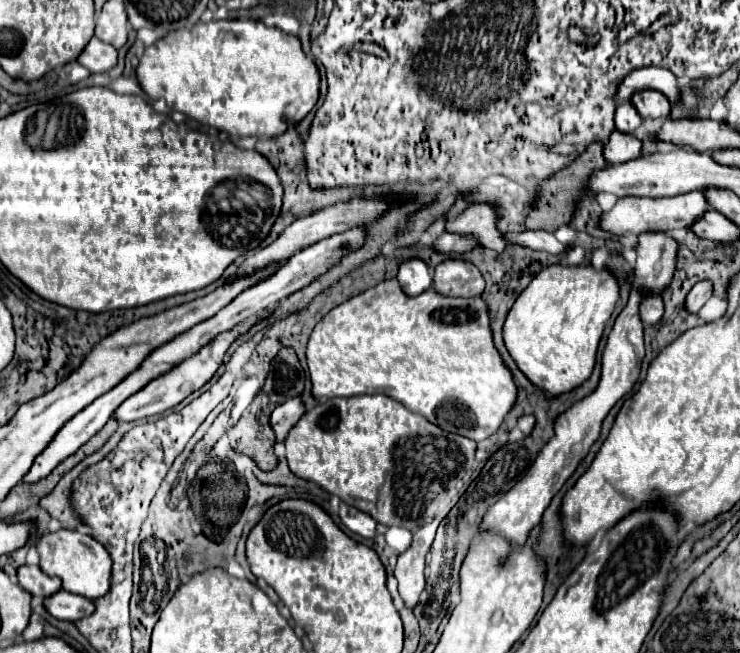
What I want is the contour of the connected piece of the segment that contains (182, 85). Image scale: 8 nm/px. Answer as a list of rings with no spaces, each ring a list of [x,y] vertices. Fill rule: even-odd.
[[[253,19],[209,21],[191,29],[179,29],[159,39],[155,45],[147,47],[139,59],[137,79],[153,101],[165,99],[171,109],[233,137],[281,135],[289,127],[295,127],[295,123],[299,123],[315,107],[321,89],[319,67],[303,53],[299,37],[287,35],[277,27],[267,27]]]

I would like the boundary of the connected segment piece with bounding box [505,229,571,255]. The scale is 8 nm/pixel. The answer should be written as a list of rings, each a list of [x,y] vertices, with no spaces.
[[[521,231],[517,233],[515,237],[507,237],[505,235],[505,241],[509,245],[519,245],[519,247],[527,247],[527,249],[533,249],[533,251],[545,251],[545,253],[551,253],[551,255],[563,255],[565,251],[569,251],[571,247],[569,245],[563,245],[555,239],[553,233],[547,233],[547,231]]]

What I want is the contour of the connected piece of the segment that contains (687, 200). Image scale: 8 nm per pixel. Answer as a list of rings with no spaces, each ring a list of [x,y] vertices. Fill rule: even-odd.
[[[701,191],[685,193],[677,197],[665,197],[665,199],[641,199],[641,197],[623,197],[615,203],[611,211],[601,213],[599,217],[599,229],[605,233],[611,233],[615,237],[623,237],[627,233],[641,235],[643,231],[673,231],[673,229],[687,229],[697,215],[707,211],[707,203]]]

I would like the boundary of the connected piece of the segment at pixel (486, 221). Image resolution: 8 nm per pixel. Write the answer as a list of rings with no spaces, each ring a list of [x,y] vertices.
[[[471,205],[463,213],[459,213],[453,221],[447,221],[447,231],[449,233],[459,233],[459,235],[477,235],[479,241],[483,241],[483,247],[489,247],[493,251],[503,251],[503,239],[497,229],[495,229],[495,211],[491,205]]]

